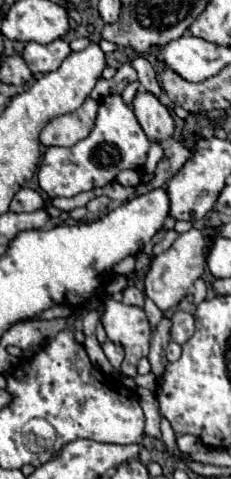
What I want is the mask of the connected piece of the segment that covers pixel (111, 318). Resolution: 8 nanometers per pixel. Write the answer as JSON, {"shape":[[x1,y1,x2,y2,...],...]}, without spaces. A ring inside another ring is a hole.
{"shape":[[104,295,104,303,106,313,102,317,102,325,106,329,106,335,112,343,122,345,126,353,126,359,120,367,120,371,126,375,124,385,136,389,136,383,132,379,136,377,136,363,148,355,152,335,150,323,142,307,112,301,108,295]]}

